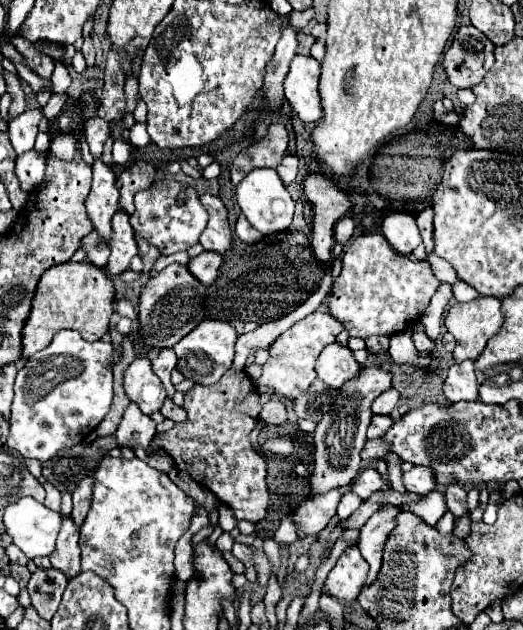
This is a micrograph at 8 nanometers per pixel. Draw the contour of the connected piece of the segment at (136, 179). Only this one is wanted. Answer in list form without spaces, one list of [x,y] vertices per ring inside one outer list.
[[[137,160],[133,162],[127,170],[123,170],[115,184],[117,184],[117,190],[121,194],[119,198],[119,206],[127,212],[127,214],[133,214],[135,206],[133,206],[133,196],[141,190],[147,190],[151,184],[154,183],[156,170],[155,168],[144,161]]]

